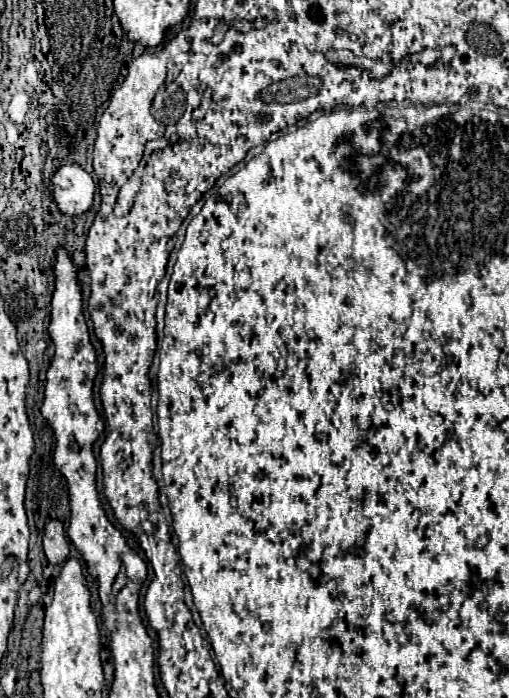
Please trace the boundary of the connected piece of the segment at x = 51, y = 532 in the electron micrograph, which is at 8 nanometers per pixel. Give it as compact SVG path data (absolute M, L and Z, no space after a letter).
M52 520L44 530L44 554L48 562L60 564L66 560L68 552L70 552L70 544L62 524L58 520Z

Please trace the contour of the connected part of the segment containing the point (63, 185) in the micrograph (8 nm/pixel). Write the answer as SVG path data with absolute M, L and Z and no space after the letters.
M78 164L60 166L52 178L54 186L54 200L58 208L68 214L84 214L94 200L94 180L92 176L82 170Z

